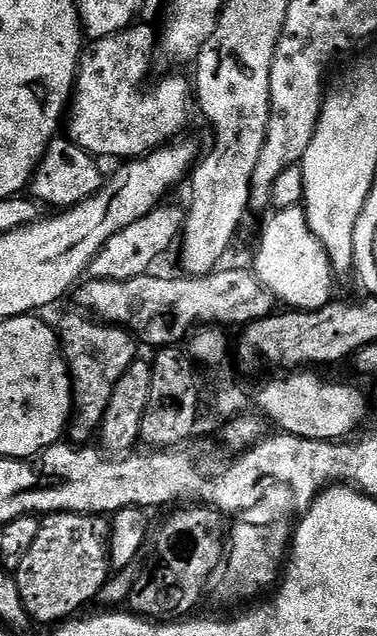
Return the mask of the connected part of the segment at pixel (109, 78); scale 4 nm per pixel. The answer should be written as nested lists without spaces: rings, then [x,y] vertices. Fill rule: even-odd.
[[[132,24],[126,30],[113,36],[88,41],[81,51],[79,73],[75,75],[75,89],[65,118],[65,134],[73,144],[85,152],[94,154],[96,159],[119,158],[130,160],[141,158],[178,139],[187,126],[187,113],[193,110],[193,86],[179,74],[167,74],[156,86],[147,86],[147,73],[151,61],[157,54],[157,34],[147,26]]]

